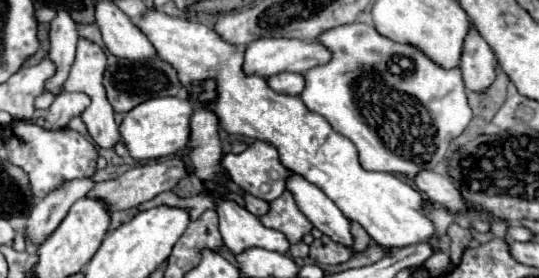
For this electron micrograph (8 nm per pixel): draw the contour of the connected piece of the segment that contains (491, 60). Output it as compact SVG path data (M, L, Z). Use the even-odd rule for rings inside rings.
M475 28L469 30L461 56L461 74L469 92L485 94L497 76L497 60Z

